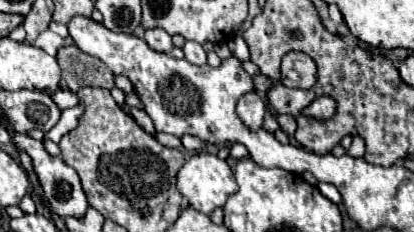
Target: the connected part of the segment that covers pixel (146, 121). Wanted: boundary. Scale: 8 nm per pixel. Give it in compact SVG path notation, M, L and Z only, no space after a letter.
M121 105L121 109L127 113L127 115L131 115L135 121L137 121L137 125L145 131L145 133L149 133L149 135L153 135L155 133L155 127L153 127L153 121L151 121L151 117L143 111L143 109L137 109L137 107L129 107L129 105Z

